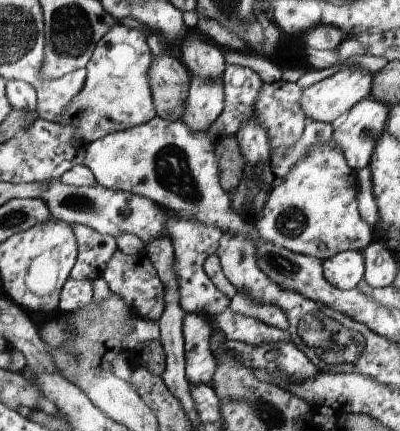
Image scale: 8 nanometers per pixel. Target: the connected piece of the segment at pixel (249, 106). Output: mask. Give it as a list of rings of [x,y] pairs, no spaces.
[[[228,64],[223,80],[224,113],[209,128],[216,143],[224,137],[235,137],[238,129],[253,117],[261,91],[265,87],[258,73],[242,65]]]

